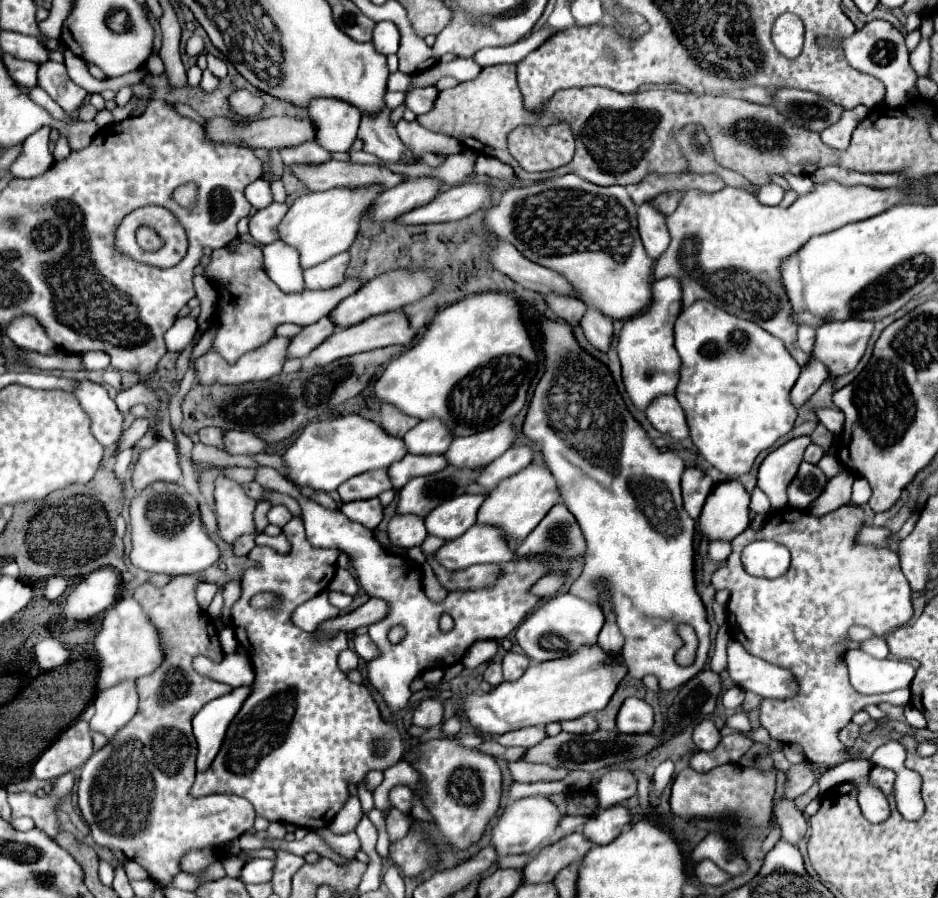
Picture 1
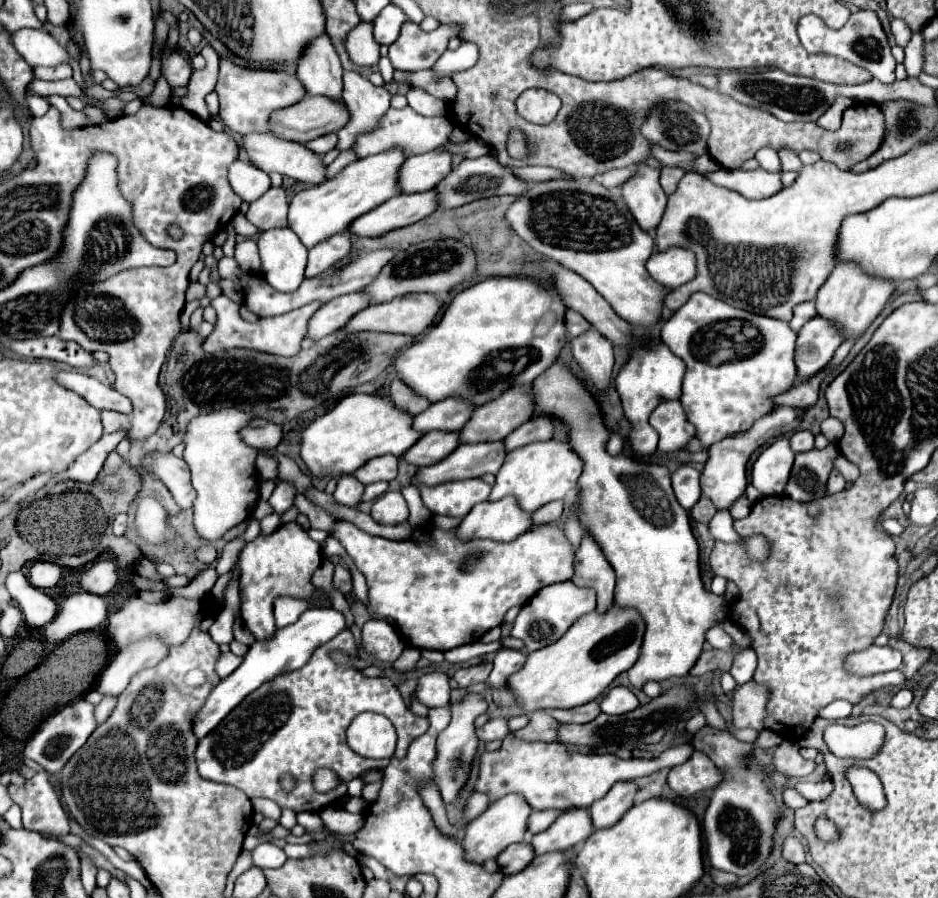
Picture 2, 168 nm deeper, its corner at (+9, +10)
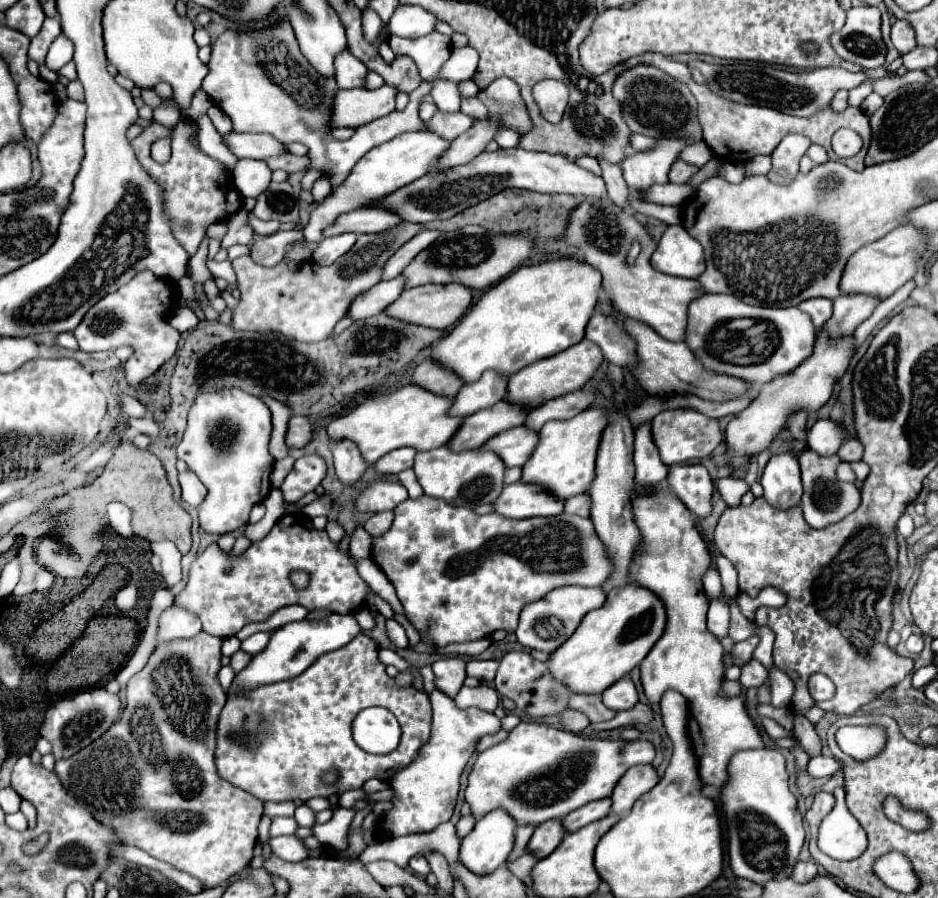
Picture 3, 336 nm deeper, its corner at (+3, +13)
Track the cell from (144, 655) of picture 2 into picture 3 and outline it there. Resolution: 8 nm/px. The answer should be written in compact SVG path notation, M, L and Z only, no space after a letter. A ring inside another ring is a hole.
M175 585L171 587L171 595L173 595L173 603L163 611L161 619L159 619L159 633L157 633L157 645L163 641L173 641L173 639L187 639L193 637L201 631L201 621L195 613L183 609L175 599L181 593L183 585Z

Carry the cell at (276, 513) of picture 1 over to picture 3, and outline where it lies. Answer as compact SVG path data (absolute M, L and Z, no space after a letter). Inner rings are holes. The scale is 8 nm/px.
M303 455L295 461L291 473L287 475L285 483L281 485L281 491L285 495L287 503L295 503L307 493L315 491L315 487L325 479L327 475L327 463L319 455Z

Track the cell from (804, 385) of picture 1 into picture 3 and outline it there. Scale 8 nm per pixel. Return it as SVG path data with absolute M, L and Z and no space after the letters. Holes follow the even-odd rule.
M839 295L833 307L833 319L821 327L827 331L833 339L841 335L853 335L855 327L871 317L875 307L881 303L879 297L873 295Z

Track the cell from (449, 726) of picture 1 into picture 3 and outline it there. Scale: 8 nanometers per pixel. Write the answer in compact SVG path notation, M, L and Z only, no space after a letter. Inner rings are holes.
M471 659L467 663L467 675L469 677L477 677L481 683L493 683L493 679L497 675L497 667L499 667L499 661L477 661L477 659Z

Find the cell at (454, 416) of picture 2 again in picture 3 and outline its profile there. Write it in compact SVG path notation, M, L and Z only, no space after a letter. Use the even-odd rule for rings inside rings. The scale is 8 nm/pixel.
M487 371L479 381L463 385L455 397L451 415L467 417L467 415L473 415L473 413L501 401L507 393L507 381L509 381L509 377L505 377L497 371Z

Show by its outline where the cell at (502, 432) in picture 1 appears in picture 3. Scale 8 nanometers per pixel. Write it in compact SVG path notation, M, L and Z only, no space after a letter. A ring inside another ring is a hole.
M583 339L581 343L561 351L561 353L549 357L549 359L539 359L537 363L531 363L529 367L525 367L525 369L517 371L515 375L511 375L505 399L521 399L521 403L541 405L543 401L549 401L549 399L561 397L569 391L581 389L587 381L591 381L591 377L601 367L601 363L603 363L601 349L593 341Z

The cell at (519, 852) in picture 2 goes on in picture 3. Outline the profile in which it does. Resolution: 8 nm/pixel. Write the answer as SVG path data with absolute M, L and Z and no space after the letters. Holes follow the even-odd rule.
M549 819L549 823L535 827L535 833L527 845L527 851L537 855L539 859L545 859L547 855L551 855L557 849L557 845L563 841L563 837L565 837L565 827L563 827L561 819Z

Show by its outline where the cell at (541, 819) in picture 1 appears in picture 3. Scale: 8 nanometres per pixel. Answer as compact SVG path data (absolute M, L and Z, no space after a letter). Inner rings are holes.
M491 811L461 841L461 863L475 875L493 873L507 861L515 843L515 829L517 823L505 811Z

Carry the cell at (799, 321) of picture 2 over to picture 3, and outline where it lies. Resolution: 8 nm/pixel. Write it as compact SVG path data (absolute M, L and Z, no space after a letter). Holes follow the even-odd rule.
M817 297L817 299L807 299L807 301L801 303L799 307L801 307L801 311L805 311L805 313L811 315L813 325L815 325L817 329L819 329L821 325L825 325L825 323L829 321L829 317L833 315L833 301L821 299L821 297Z

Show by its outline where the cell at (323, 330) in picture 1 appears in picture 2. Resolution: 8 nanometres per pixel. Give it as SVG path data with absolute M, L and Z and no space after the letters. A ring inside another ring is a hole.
M363 292L333 298L331 302L323 304L311 316L311 320L307 324L307 336L305 338L317 342L319 338L345 326L345 322L365 306L369 306L369 302L367 302L367 294L363 294Z

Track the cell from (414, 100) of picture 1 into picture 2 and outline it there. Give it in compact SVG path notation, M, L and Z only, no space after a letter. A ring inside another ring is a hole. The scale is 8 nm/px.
M411 86L407 92L407 102L409 106L419 112L421 116L443 116L447 110L447 104L435 96L431 96L429 92L425 92L419 86Z

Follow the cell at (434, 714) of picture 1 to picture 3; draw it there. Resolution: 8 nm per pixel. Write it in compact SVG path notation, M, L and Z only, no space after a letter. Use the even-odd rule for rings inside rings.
M449 657L449 659L439 659L433 665L435 673L435 685L439 691L445 691L449 697L455 697L459 689L463 687L463 681L467 677L465 671L465 661L459 657Z

